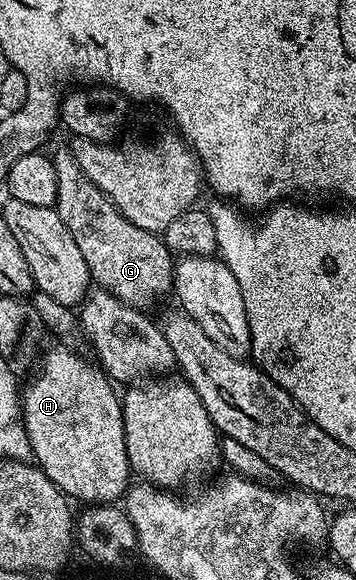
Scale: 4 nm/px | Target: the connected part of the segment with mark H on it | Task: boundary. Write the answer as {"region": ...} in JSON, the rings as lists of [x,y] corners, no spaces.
{"region":[[[49,348],[42,353],[41,363],[38,365],[39,373],[37,368],[30,377],[32,380],[28,382],[27,388],[25,384],[21,392],[23,425],[31,443],[34,463],[72,501],[84,500],[82,503],[87,506],[122,501],[132,483],[133,473],[125,450],[120,393],[115,393],[116,385],[98,363],[90,359],[87,361],[71,348]]]}

